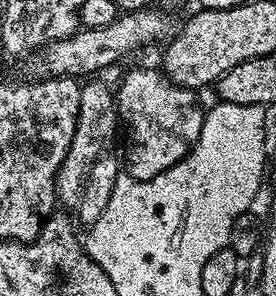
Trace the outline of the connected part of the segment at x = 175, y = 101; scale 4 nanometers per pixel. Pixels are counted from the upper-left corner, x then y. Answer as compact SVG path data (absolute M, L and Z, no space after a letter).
M135 67L124 73L119 91L117 87L117 110L125 131L127 127L126 174L134 179L152 179L191 152L197 137L201 137L205 114L205 107L195 95L198 94L190 87L170 83L156 68Z

